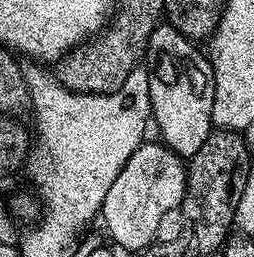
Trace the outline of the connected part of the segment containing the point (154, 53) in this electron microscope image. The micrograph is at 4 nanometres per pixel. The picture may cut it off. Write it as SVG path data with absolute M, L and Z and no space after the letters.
M160 23L156 25L153 35L149 35L149 43L145 54L145 68L147 70L147 86L149 87L149 99L151 100L151 117L153 125L159 128L162 144L166 145L182 159L189 159L205 147L205 139L213 131L213 67L210 56L203 53L196 42L191 41L185 35L181 35L173 26Z

